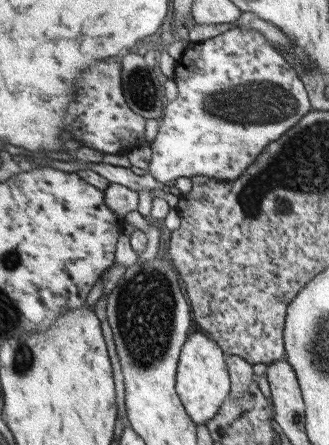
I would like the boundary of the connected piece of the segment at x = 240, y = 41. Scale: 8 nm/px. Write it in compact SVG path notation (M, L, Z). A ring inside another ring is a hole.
M235 27L226 32L204 40L191 44L185 48L182 57L176 61L175 64L174 81L177 85L178 96L174 101L166 101L166 108L162 118L159 119L159 130L156 138L151 143L152 158L147 171L161 186L169 186L173 184L178 177L194 176L210 176L218 180L226 180L233 182L235 179L241 177L242 174L247 173L250 165L254 163L258 155L264 154L270 143L277 142L288 130L297 126L299 122L312 110L312 103L310 103L308 92L306 91L304 81L300 79L298 71L285 59L285 56L277 50L267 39L267 37L260 31L249 29L246 27Z

